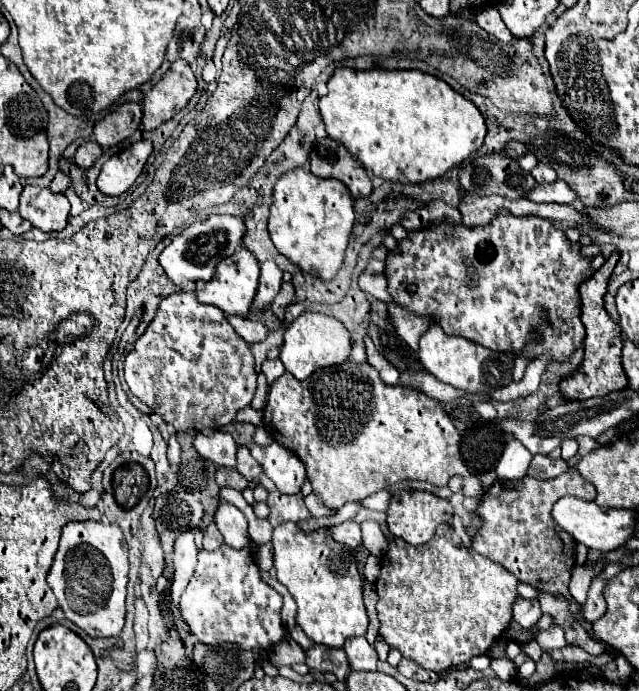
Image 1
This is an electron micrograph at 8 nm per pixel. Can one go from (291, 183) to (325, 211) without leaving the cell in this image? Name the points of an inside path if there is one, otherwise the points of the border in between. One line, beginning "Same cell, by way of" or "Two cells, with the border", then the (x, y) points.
Same cell, by way of (301, 206)

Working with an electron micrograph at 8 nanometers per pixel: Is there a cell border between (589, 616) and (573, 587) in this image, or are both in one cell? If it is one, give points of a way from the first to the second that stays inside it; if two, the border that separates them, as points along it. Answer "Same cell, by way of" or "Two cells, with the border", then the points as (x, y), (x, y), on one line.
Two cells, with the border (582, 607), (585, 606), (592, 580), (600, 574), (605, 565)

